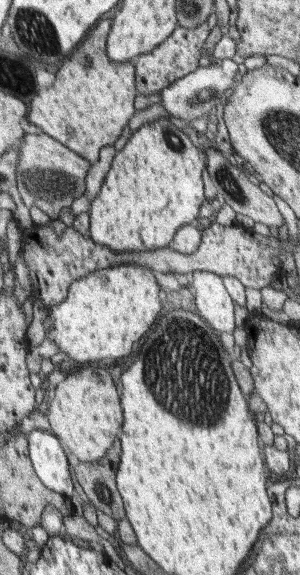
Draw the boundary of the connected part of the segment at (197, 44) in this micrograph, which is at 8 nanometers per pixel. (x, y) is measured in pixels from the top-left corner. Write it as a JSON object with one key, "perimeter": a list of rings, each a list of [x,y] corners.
{"perimeter":[[[207,23],[195,28],[179,27],[171,34],[167,41],[164,41],[158,48],[151,50],[151,53],[137,57],[133,63],[137,74],[138,92],[142,95],[152,95],[157,91],[163,91],[173,82],[187,74],[191,74],[200,67],[199,59],[205,52],[205,41],[211,32]]]}

